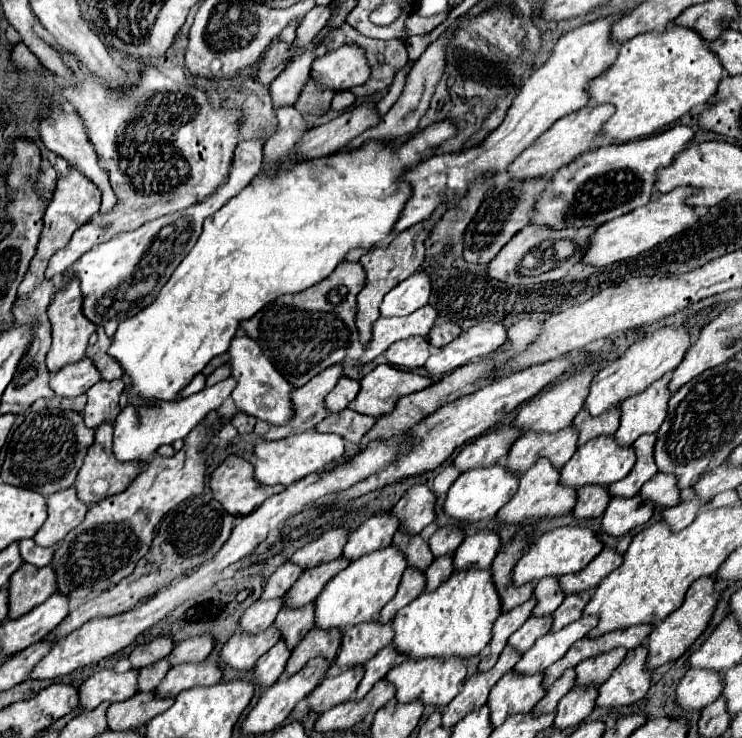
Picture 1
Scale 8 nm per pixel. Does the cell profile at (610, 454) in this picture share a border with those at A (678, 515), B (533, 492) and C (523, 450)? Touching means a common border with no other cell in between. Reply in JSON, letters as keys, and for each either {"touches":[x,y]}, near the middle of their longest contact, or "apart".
{"A":"apart","B":{"touches":[563,483]},"C":{"touches":[571,457]}}

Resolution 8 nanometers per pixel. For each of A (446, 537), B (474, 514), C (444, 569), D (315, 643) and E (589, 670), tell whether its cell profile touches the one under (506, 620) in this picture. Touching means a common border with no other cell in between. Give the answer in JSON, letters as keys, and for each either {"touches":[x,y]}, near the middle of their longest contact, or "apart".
{"A":"apart","B":"apart","C":"apart","D":"apart","E":"apart"}

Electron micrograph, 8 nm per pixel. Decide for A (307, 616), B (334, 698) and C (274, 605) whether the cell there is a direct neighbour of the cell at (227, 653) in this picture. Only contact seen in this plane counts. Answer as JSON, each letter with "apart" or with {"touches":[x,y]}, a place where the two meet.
{"A":{"touches":[279,628]},"B":"apart","C":{"touches":[258,632]}}

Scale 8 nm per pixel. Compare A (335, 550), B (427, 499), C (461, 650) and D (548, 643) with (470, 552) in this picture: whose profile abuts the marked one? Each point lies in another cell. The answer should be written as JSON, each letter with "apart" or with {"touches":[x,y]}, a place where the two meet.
{"A":"apart","B":"apart","C":{"touches":[472,567]},"D":"apart"}

